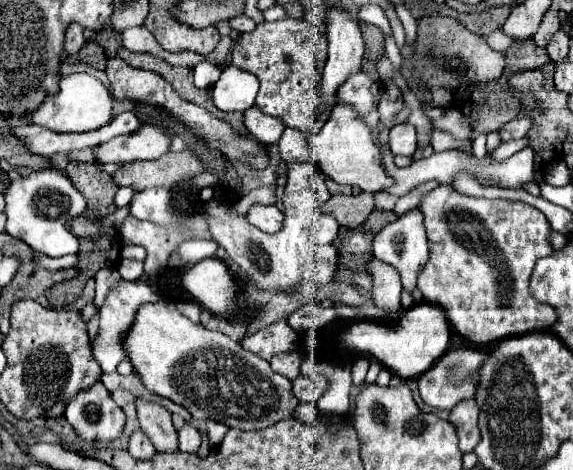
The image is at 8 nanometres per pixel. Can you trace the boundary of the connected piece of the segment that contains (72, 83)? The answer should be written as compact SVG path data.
M72 73L60 79L58 95L46 97L40 109L32 115L32 123L48 127L56 133L86 133L96 131L104 125L110 125L114 119L112 115L112 95L110 91L92 75L88 73Z

